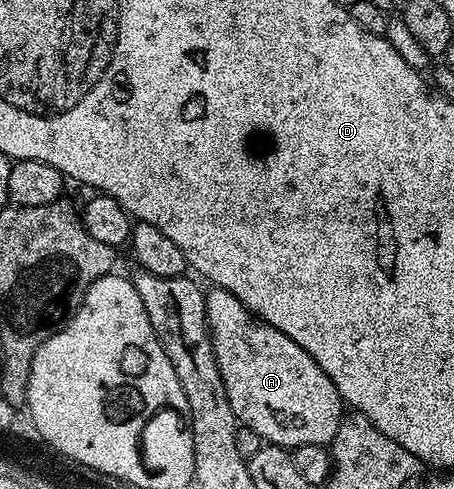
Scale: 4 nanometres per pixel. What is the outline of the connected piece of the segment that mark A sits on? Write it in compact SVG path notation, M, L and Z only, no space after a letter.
M210 288L206 295L206 326L210 329L210 343L216 356L218 374L224 380L224 392L232 412L238 417L241 425L252 428L262 437L263 443L283 448L295 448L302 445L325 447L334 441L340 428L344 413L342 397L336 392L336 384L284 332L272 328L260 318L255 318L236 296L227 290Z

